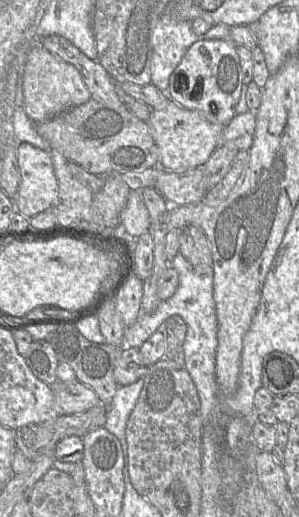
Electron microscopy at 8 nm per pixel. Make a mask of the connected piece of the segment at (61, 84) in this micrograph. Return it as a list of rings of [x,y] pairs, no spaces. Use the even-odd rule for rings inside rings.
[[[40,40],[28,53],[23,74],[24,109],[33,122],[45,122],[57,114],[81,105],[91,98],[77,69],[40,45]]]

